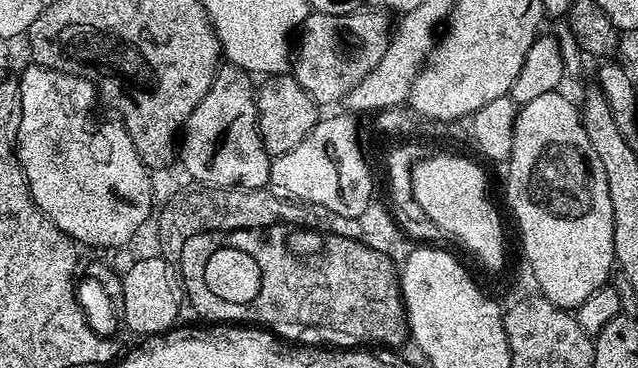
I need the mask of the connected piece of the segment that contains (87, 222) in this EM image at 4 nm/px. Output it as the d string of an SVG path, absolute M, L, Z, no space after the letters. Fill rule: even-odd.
M30 65L30 68L23 73L22 79L19 78L17 80L17 84L18 112L16 115L16 150L22 171L26 175L26 183L30 187L30 196L34 198L35 205L37 205L65 235L69 235L75 244L83 245L82 243L87 243L90 247L108 247L108 249L122 247L129 241L129 238L132 237L132 233L136 233L136 231L140 229L140 225L144 225L151 218L150 206L154 203L154 187L150 184L152 175L147 167L142 164L142 159L136 153L136 149L132 145L132 137L128 137L126 128L122 126L121 122L101 123L101 121L90 112L94 107L94 99L96 100L96 88L93 83L89 83L86 79L81 79L68 73L53 71L47 67Z

